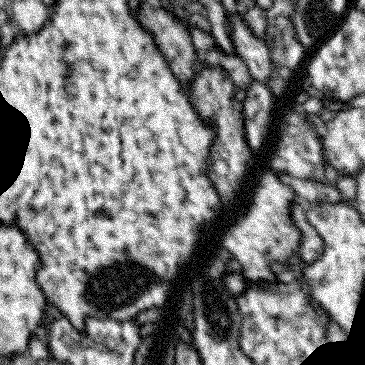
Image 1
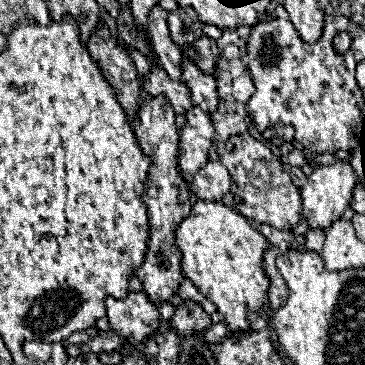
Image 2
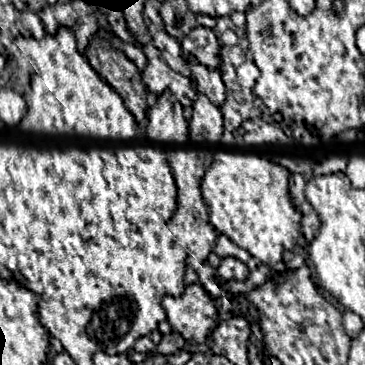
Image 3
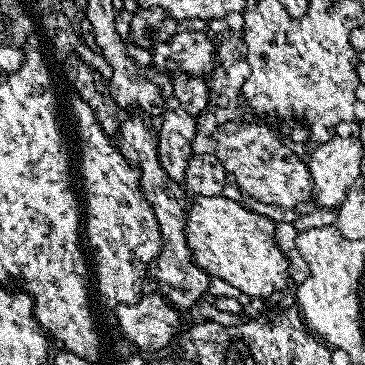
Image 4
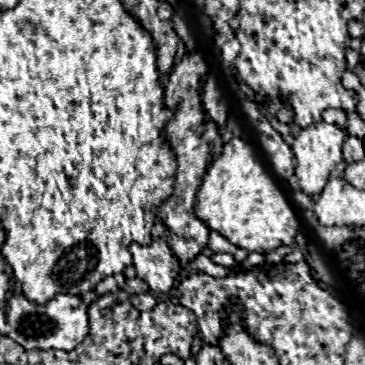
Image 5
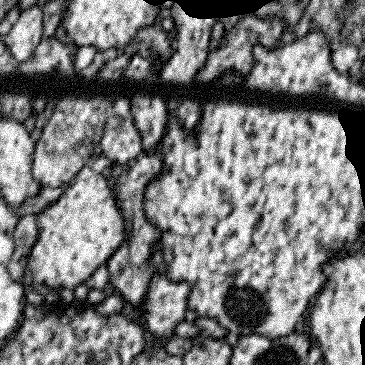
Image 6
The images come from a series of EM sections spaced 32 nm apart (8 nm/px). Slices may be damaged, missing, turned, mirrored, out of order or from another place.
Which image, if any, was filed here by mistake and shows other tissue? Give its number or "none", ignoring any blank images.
none

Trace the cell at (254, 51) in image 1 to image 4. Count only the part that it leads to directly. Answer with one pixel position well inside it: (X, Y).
(192, 91)

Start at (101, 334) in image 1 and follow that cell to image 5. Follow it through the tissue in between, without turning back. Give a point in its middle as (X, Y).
(61, 325)

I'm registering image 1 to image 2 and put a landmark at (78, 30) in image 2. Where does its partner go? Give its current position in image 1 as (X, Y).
(127, 4)

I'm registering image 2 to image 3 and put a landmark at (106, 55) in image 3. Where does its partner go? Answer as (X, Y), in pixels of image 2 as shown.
(107, 54)

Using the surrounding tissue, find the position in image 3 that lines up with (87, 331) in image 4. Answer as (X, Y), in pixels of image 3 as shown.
(79, 337)

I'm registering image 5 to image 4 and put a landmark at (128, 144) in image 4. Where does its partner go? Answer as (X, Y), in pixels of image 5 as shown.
(177, 77)

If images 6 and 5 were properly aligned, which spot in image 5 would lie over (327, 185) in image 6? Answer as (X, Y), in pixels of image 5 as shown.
(1, 159)

